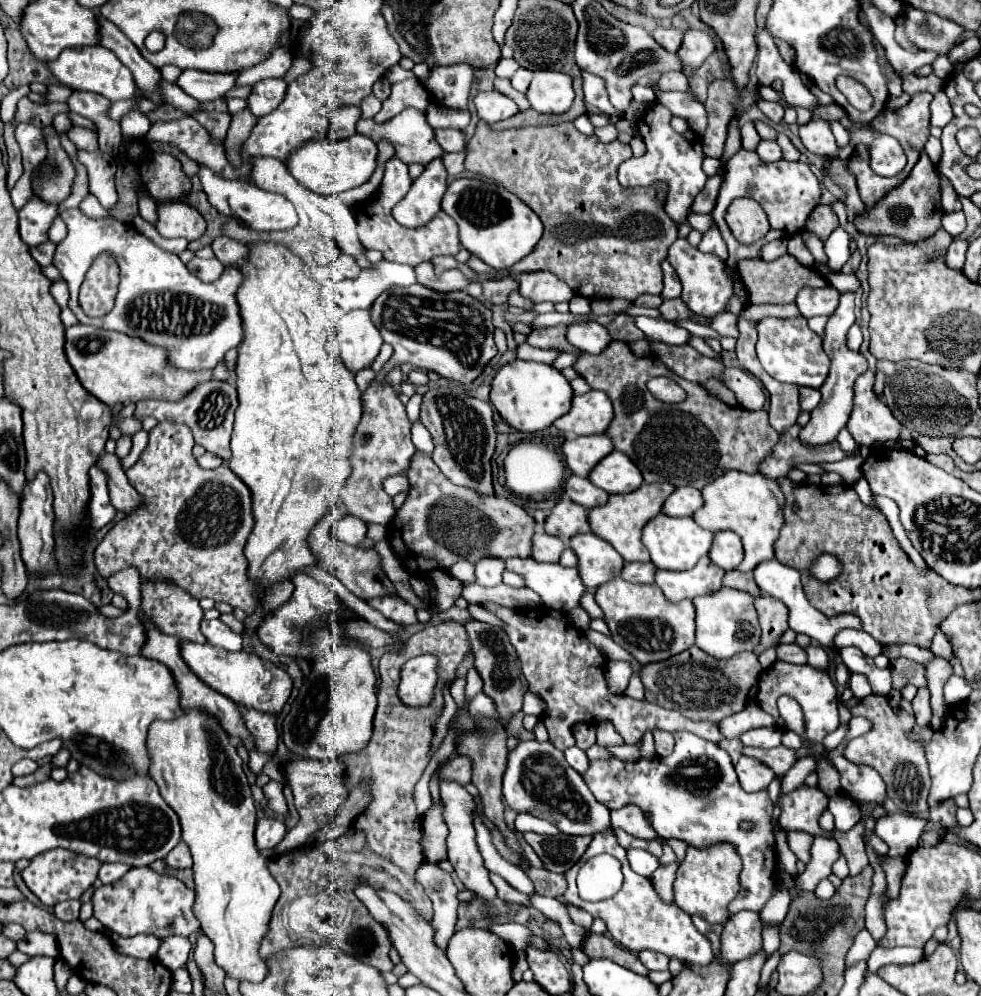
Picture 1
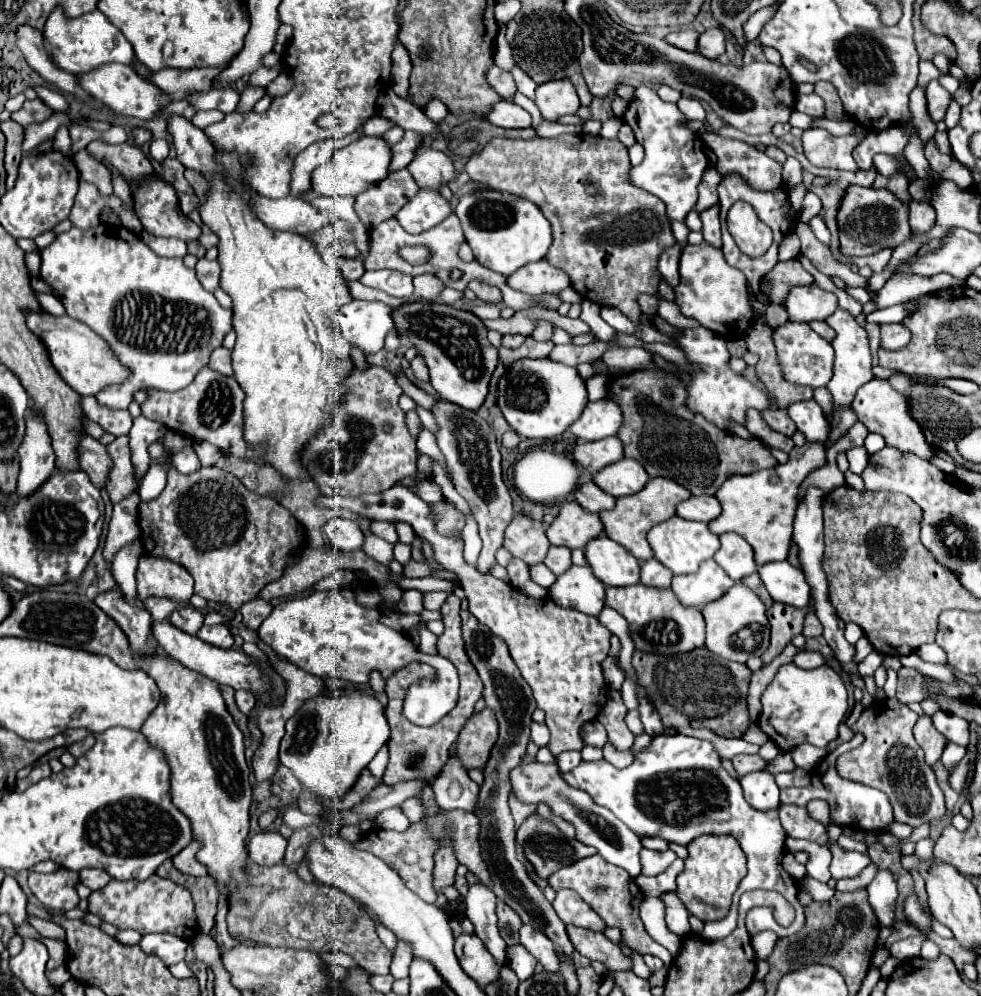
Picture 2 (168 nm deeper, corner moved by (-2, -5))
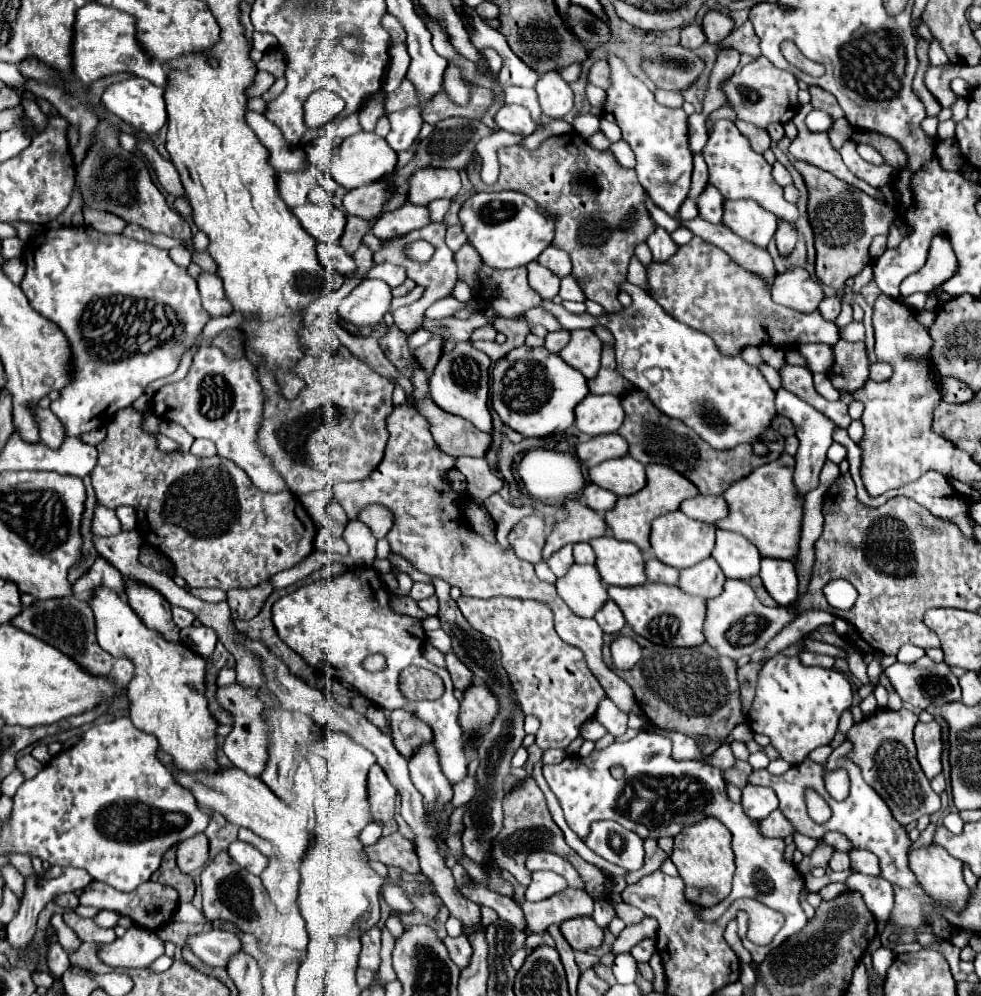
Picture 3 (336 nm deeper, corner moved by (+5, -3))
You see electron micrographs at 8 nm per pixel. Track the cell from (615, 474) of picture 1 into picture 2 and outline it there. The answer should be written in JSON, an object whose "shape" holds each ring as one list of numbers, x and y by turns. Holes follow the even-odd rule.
{"shape":[[624,457,618,463,598,471,594,475,594,483,614,497,624,497,638,493,648,483,648,475,638,461]]}

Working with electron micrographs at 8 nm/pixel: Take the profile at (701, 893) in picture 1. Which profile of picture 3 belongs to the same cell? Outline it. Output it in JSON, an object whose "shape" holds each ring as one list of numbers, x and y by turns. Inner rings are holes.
{"shape":[[703,819,675,837,675,849,671,855,679,877,685,881,685,899,707,909,723,901,731,893,731,879,735,873,735,855,731,849,729,829,715,819]]}

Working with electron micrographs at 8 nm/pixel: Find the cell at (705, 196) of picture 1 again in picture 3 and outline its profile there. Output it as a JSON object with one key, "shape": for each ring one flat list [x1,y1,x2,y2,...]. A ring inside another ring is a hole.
{"shape":[[697,153,697,155,695,155,695,167,693,167,693,179,691,179,689,197,695,201,695,199,699,197,699,193,703,193,705,187,707,187,707,163,705,163,705,159]]}

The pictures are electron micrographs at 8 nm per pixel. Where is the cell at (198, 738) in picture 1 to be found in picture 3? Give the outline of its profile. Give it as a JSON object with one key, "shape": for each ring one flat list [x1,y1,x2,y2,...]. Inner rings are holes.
{"shape":[[97,589,87,597,95,621,97,641,113,657,127,657,135,665,135,677,127,685,131,699,131,721,137,729,149,731,159,739,159,749,173,757,173,765,185,773,217,773,217,727,205,697,205,661,185,645,173,645,159,633,147,629,127,601,109,589]]}

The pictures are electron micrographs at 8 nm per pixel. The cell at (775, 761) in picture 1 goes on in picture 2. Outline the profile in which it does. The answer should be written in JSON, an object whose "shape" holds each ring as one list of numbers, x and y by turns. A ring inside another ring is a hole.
{"shape":[[736,755,734,759,732,759,732,763,734,763,734,769,738,771,738,775,742,777,742,775,748,775,748,773,752,773,752,771,762,771,768,763,764,761,764,759,760,759,758,755]]}

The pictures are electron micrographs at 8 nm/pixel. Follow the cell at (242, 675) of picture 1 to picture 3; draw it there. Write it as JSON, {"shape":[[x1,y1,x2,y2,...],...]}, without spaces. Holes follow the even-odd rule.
{"shape":[[127,583,127,603,149,629,155,629,163,639,171,643,185,645,179,635,179,627,171,619,171,605,167,605,159,593,145,585]]}

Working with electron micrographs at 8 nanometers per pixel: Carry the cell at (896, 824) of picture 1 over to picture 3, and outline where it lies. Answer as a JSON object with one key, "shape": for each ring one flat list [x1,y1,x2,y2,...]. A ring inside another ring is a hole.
{"shape":[[861,873,851,875,847,879,847,885,849,885,849,889,855,889,863,895,867,909,873,913,873,917,877,921,879,933,883,933,887,919,891,917,891,911,893,911,893,905,895,905,891,885,883,879,877,879,877,877,871,877,871,875,861,875]]}

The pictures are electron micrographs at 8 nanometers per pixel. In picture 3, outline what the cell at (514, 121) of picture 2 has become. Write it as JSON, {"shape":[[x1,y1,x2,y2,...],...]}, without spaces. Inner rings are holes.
{"shape":[[503,105,495,115,495,123,499,125,499,129,511,131,511,133,531,135,535,131,535,123,529,111,521,105]]}

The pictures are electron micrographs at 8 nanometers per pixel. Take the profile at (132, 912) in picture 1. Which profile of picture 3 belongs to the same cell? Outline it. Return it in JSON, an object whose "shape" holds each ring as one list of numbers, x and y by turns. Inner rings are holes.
{"shape":[[93,881,91,885,87,885,83,889,83,893,79,895,79,903,81,905,91,905,99,911,107,909,107,911,115,911,119,915,125,915,129,917,137,927,143,927,143,929,151,929,151,931,157,931,159,927,167,925,175,911,177,911,177,905,179,905,179,893,167,885,159,885,159,883,153,883,153,881,147,881,143,885,139,885,139,889,131,891,131,893,123,893,123,891,117,891,113,889,111,885,107,883,101,883,101,881]]}

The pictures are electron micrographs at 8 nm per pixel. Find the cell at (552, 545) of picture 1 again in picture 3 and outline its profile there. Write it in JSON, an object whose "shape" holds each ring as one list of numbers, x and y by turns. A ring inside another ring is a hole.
{"shape":[[565,545,563,549,559,549,559,553,553,553,547,559,547,565,551,567,551,571,557,577,563,577,567,573,567,569,573,565,573,553,571,553,571,545]]}

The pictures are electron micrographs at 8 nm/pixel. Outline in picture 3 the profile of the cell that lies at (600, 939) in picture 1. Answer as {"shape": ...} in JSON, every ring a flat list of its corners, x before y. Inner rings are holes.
{"shape":[[577,917,561,923,561,933,577,951,597,949,603,943,603,929,591,917]]}

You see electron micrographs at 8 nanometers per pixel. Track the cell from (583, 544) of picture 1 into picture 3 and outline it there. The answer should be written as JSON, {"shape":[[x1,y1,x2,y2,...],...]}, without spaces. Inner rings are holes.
{"shape":[[609,535,589,541,589,545,597,555,595,567,607,585,633,587,647,581,645,559,637,545,617,541,615,537]]}

